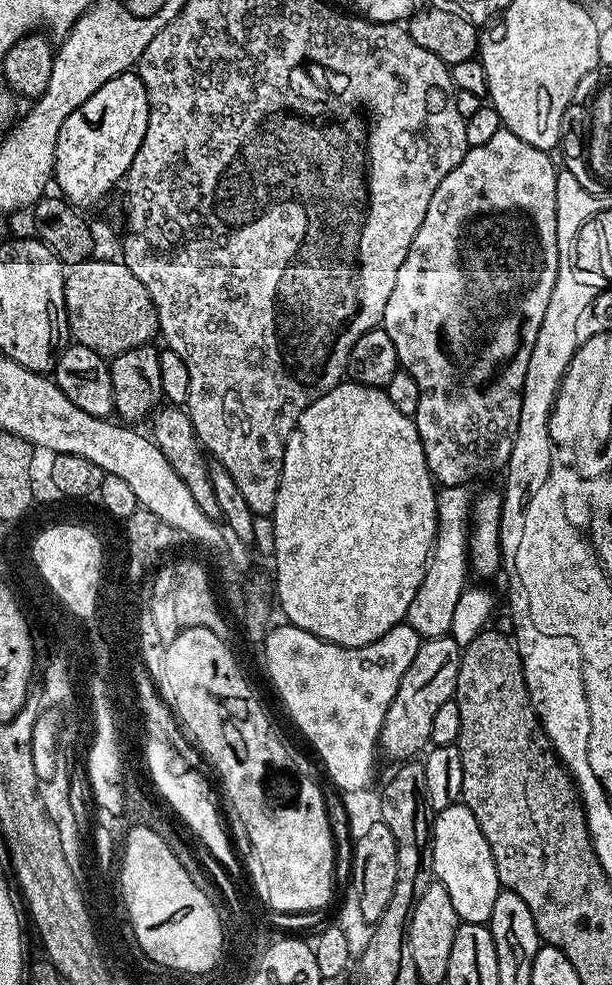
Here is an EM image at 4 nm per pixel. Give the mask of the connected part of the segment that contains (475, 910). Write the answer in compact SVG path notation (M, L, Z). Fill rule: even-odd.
M462 802L449 806L446 810L435 813L432 825L432 871L435 879L446 886L446 894L450 894L450 902L454 902L454 910L465 924L488 924L492 919L494 898L502 890L498 870L494 866L494 858L482 830L478 826L478 818L470 814L470 810Z

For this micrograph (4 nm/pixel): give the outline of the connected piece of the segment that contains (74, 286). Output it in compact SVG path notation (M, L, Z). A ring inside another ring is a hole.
M93 258L71 265L64 275L63 300L67 312L67 331L73 336L71 339L108 360L136 346L149 344L159 335L157 308L149 291L122 260L114 262Z

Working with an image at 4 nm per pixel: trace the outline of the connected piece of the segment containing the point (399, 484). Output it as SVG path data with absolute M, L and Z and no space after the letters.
M341 382L335 384L325 396L306 406L306 410L302 410L302 418L298 418L286 442L278 498L274 502L271 515L274 522L274 546L276 547L274 596L278 601L279 611L280 608L284 611L283 619L314 634L320 640L347 648L366 646L382 638L386 630L401 623L408 615L410 602L414 602L414 594L418 594L418 586L422 586L422 578L428 569L428 557L432 555L432 544L436 540L437 491L438 485L426 466L426 454L422 450L422 438L416 429L415 419L402 414L402 410L397 410L394 402L390 402L385 389L371 388L355 382Z

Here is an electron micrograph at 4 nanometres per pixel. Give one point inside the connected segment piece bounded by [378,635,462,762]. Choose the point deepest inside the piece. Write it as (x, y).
(431, 680)

